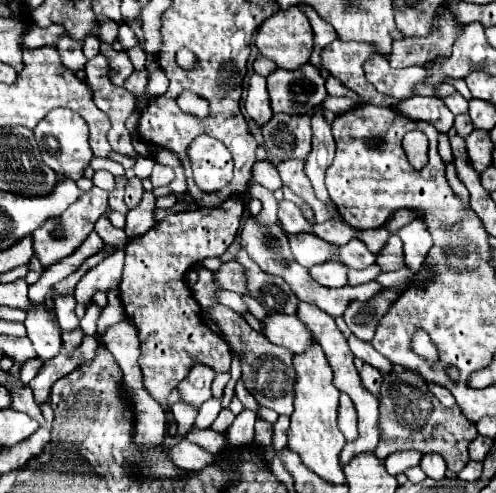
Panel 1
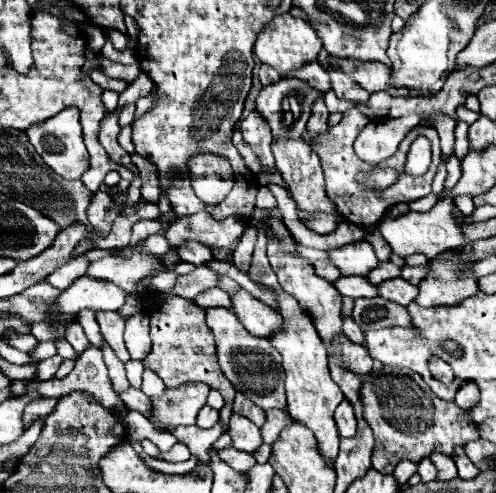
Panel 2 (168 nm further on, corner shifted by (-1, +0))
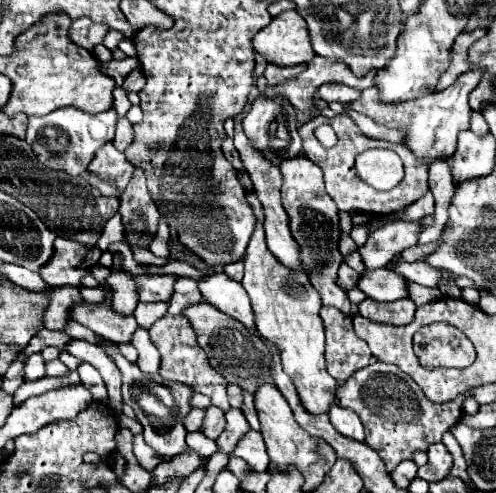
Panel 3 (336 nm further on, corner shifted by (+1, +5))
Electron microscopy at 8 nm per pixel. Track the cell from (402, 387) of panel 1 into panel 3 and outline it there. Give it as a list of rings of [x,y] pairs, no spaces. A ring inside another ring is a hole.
[[[378,361],[356,371],[352,379],[338,385],[334,405],[352,409],[362,419],[366,427],[364,443],[382,457],[388,473],[392,473],[394,467],[404,459],[412,459],[414,451],[426,451],[432,443],[438,443],[442,435],[458,423],[462,415],[462,397],[440,405],[432,403],[424,397],[422,389],[408,375],[404,375],[396,367],[388,367],[386,363]]]

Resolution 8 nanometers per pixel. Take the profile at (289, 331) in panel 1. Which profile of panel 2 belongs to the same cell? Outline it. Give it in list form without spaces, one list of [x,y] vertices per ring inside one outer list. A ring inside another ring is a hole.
[[[240,290],[232,296],[232,312],[240,318],[244,328],[254,336],[272,336],[274,332],[282,330],[284,320],[278,316],[278,310],[254,300],[248,292]]]

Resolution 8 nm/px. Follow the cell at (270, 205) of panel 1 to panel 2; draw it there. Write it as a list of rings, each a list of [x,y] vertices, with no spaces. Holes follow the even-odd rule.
[[[256,226],[246,228],[244,236],[240,238],[238,246],[236,246],[234,252],[232,252],[232,260],[234,260],[234,264],[236,264],[238,268],[240,268],[240,266],[242,266],[244,270],[250,268],[252,252],[254,252],[254,246],[256,246],[256,238],[258,238],[258,228],[256,228]]]

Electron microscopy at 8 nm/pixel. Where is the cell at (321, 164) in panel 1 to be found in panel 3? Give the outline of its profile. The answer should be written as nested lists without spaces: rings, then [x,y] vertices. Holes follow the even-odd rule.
[[[318,55],[308,63],[308,67],[294,79],[288,79],[280,85],[266,87],[266,97],[284,97],[288,99],[296,109],[310,112],[315,109],[312,99],[316,89],[324,83],[341,83],[359,91],[364,91],[374,85],[374,71],[370,71],[364,79],[356,79],[352,71],[344,63],[334,63],[320,59]]]

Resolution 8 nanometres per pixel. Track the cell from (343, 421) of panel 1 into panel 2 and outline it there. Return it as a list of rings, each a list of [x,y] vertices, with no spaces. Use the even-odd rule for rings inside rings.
[[[348,400],[340,402],[340,406],[334,412],[334,420],[336,420],[340,436],[348,436],[348,438],[354,436],[354,432],[356,432],[356,418],[354,418],[354,408],[350,408]]]

